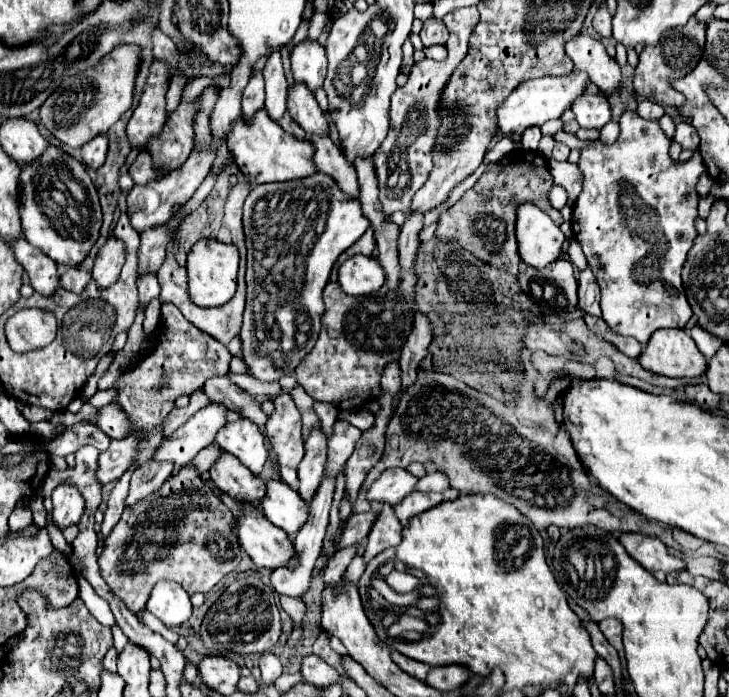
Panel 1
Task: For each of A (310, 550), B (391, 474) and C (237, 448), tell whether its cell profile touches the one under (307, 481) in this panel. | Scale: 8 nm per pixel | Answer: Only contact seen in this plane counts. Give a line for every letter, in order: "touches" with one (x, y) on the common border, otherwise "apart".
A: touches (316, 491)
B: apart
C: apart

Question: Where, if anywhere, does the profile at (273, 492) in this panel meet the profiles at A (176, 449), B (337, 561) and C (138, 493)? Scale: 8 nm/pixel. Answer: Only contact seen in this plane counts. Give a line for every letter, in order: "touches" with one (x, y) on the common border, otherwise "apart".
A: apart
B: apart
C: apart

